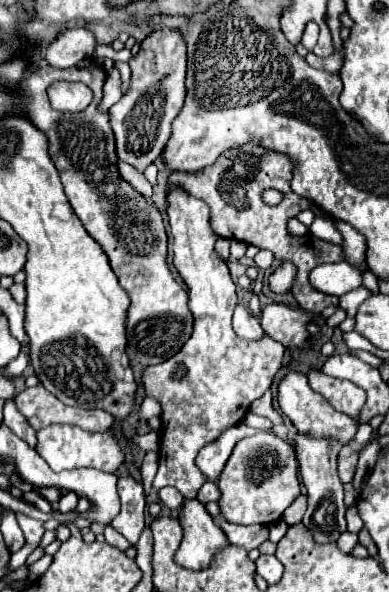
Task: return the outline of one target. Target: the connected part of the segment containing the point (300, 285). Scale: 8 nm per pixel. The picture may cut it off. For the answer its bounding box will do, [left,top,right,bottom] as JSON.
[168,143,344,313]

